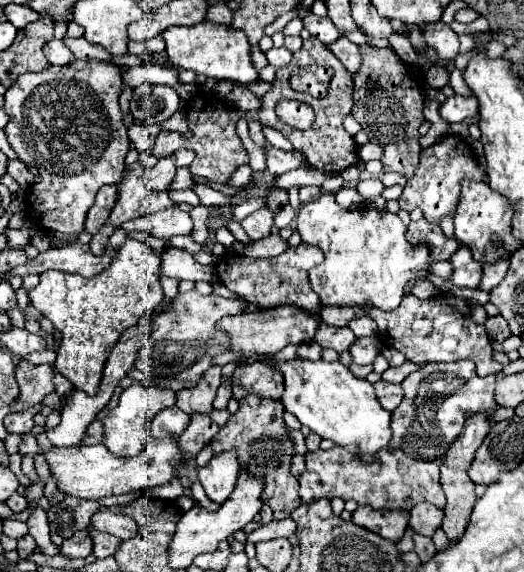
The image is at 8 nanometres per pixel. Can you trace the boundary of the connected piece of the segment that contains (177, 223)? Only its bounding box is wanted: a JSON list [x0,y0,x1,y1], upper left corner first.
[122,207,192,239]

